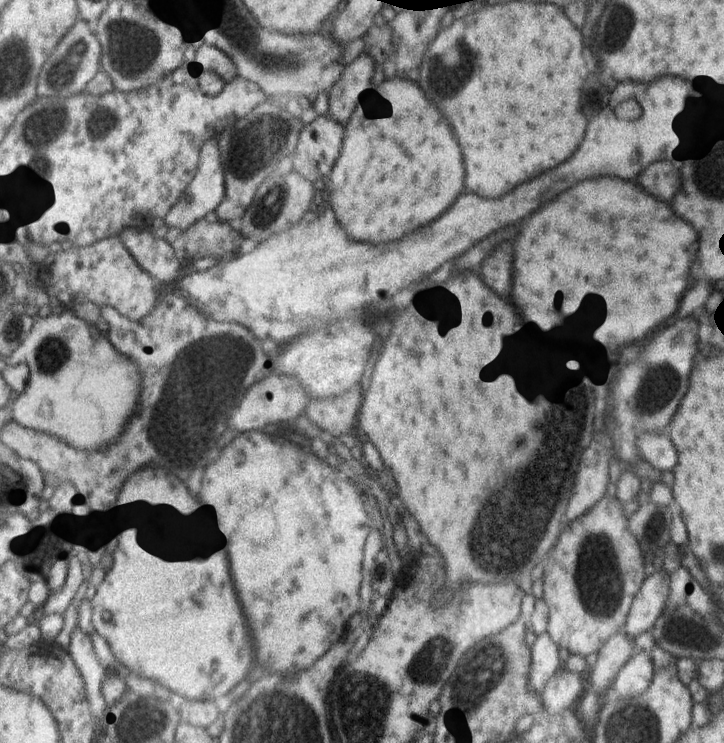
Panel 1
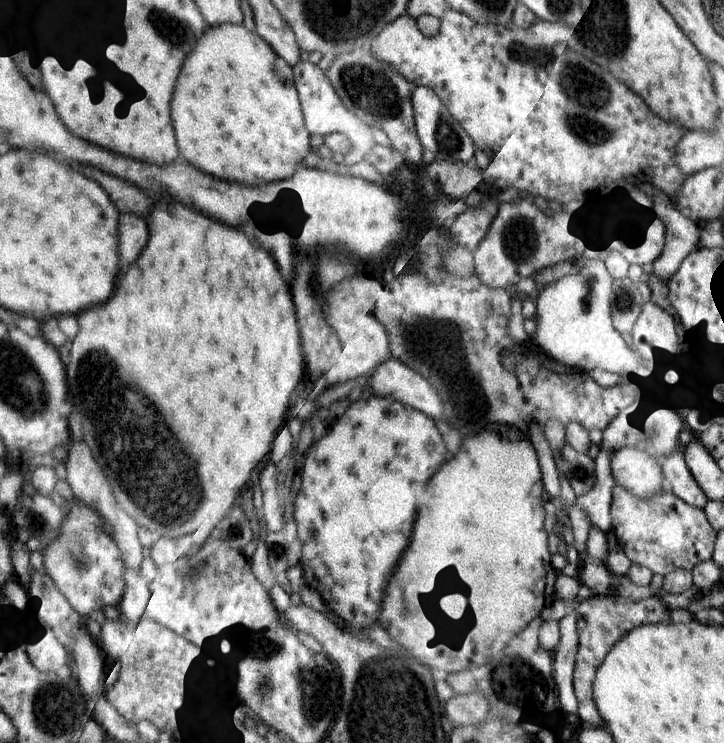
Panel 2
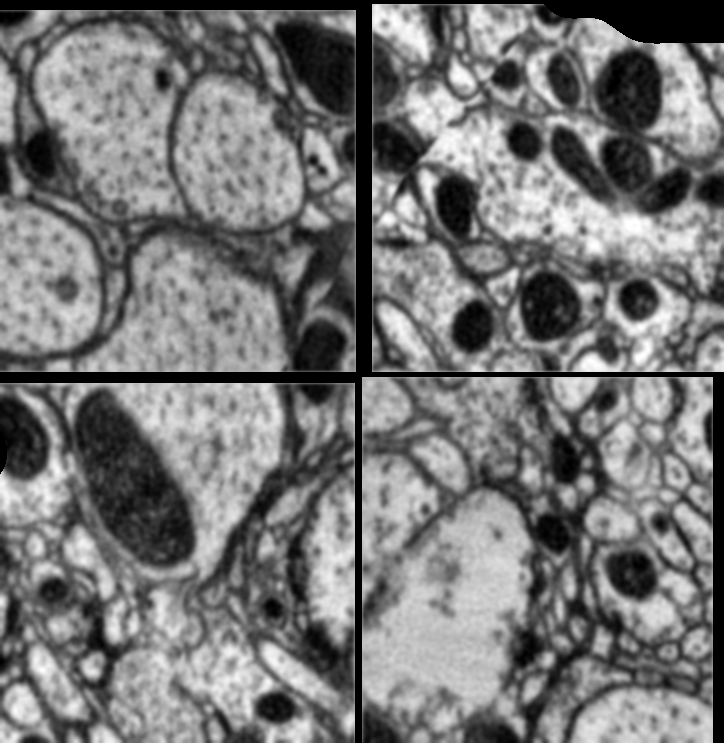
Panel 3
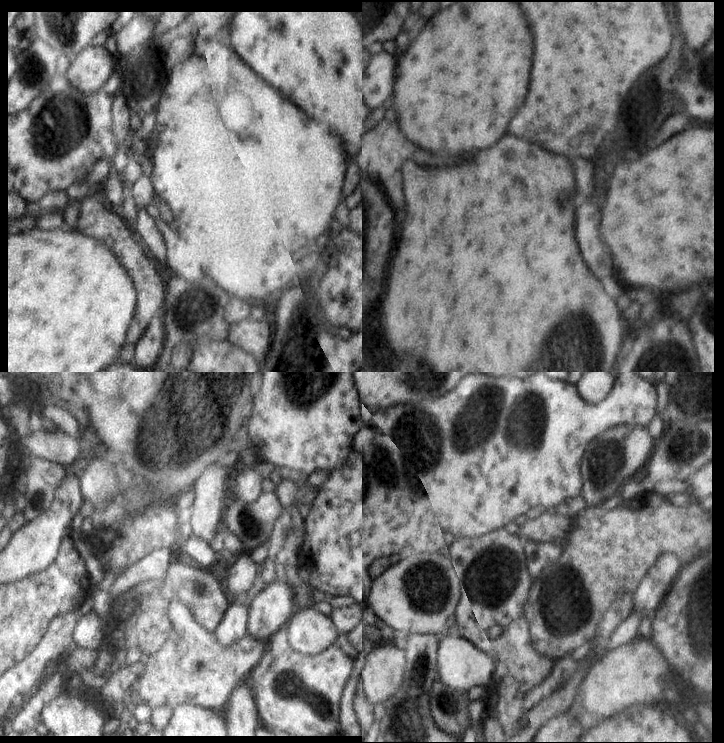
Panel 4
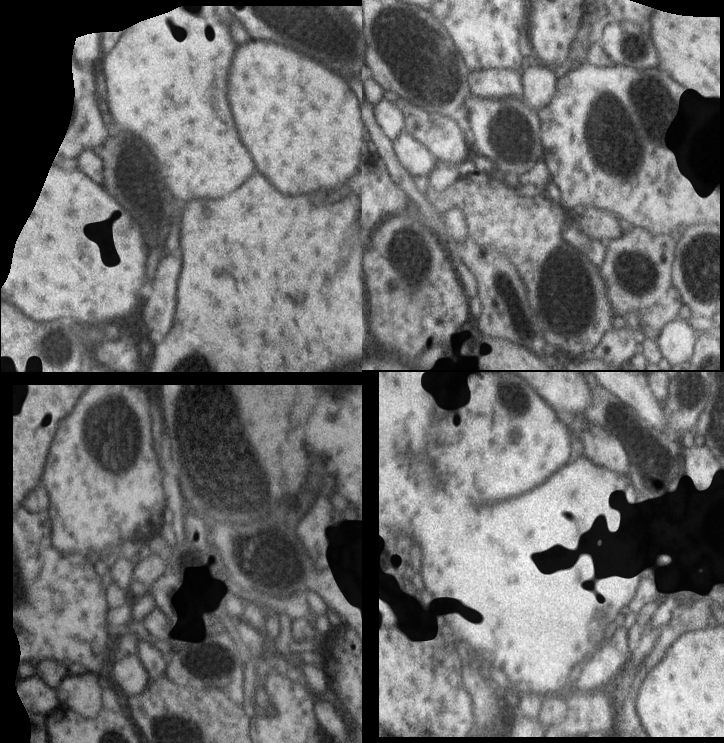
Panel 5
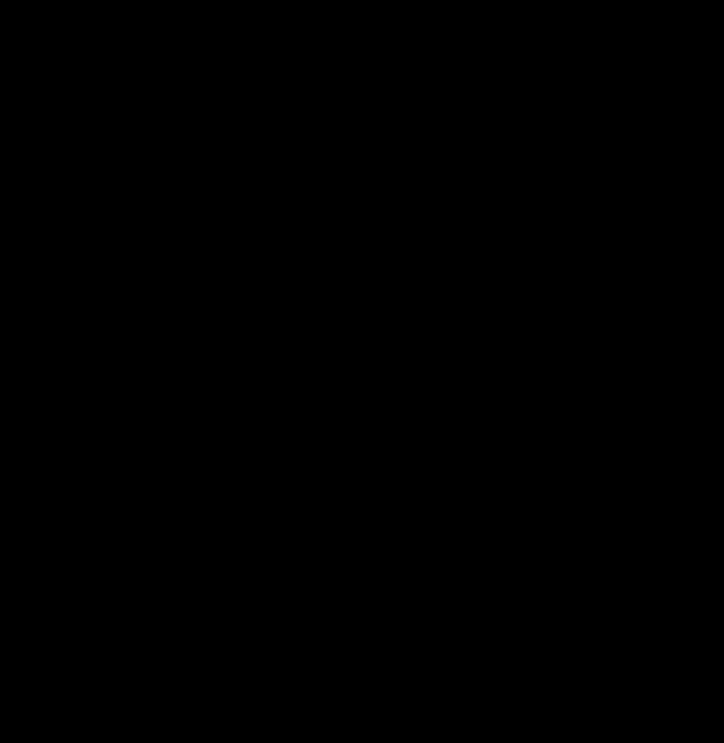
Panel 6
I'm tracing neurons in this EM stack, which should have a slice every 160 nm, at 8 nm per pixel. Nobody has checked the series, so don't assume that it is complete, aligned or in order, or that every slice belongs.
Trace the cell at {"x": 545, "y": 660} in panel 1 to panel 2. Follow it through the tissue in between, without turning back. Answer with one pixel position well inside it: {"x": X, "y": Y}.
{"x": 135, "y": 598}

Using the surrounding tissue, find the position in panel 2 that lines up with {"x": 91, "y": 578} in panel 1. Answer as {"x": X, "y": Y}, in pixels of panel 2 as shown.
{"x": 559, "y": 539}

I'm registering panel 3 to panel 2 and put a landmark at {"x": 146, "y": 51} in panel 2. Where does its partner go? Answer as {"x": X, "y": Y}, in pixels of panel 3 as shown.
{"x": 153, "y": 106}

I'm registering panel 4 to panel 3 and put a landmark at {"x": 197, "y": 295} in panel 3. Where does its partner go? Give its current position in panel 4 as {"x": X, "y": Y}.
{"x": 492, "y": 226}

